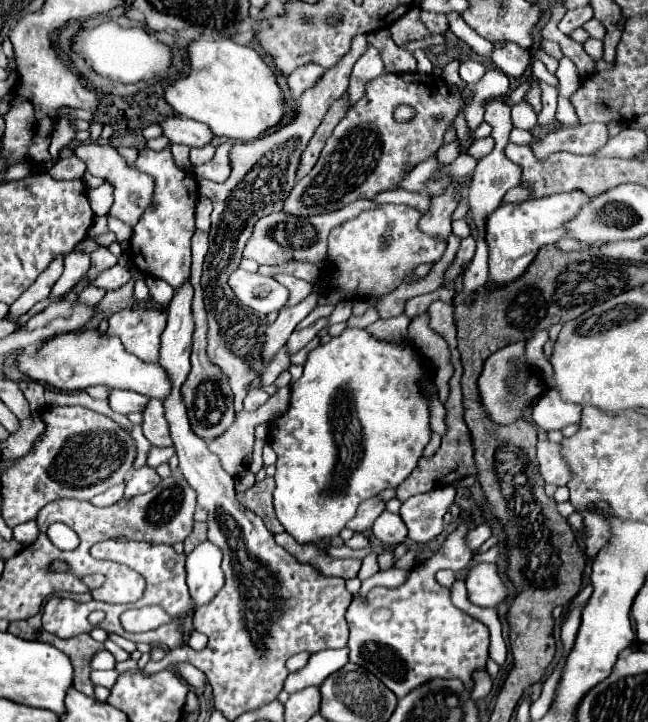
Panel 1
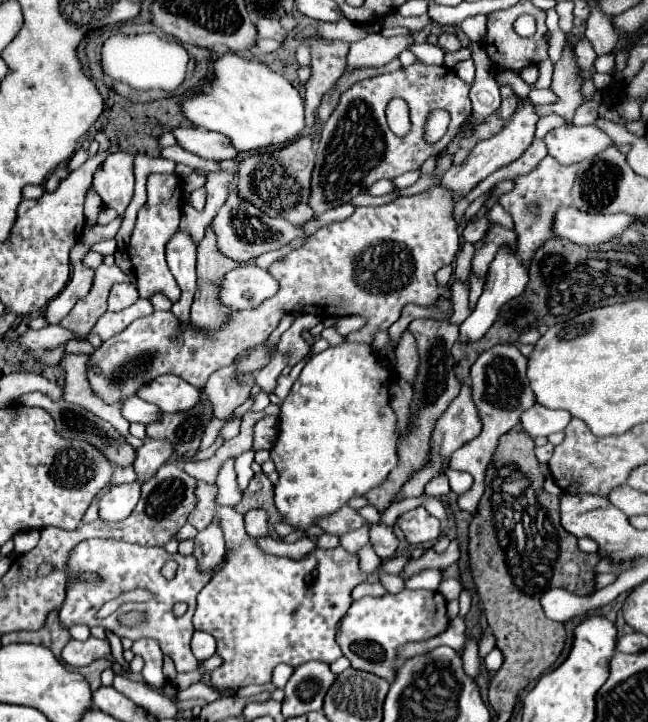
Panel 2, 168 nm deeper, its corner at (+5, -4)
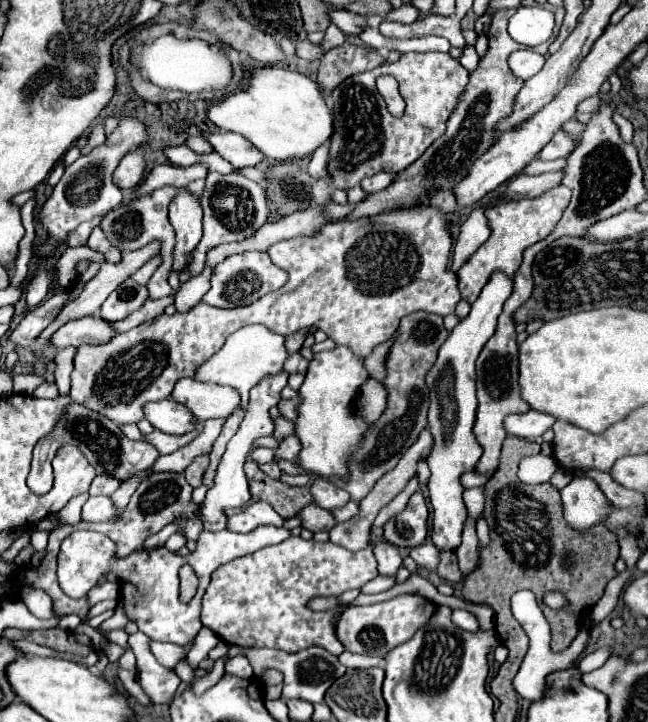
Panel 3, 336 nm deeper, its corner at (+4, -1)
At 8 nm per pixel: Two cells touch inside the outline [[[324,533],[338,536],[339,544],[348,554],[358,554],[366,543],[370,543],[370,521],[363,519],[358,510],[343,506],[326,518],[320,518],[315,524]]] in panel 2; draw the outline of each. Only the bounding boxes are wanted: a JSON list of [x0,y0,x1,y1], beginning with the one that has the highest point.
[[316,506,366,536],[338,521,372,554]]

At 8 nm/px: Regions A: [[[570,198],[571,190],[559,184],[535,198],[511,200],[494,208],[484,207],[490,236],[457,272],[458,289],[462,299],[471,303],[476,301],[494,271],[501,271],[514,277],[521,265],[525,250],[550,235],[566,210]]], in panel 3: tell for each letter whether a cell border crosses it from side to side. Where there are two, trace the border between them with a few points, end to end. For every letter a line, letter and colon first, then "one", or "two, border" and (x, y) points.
A: one

